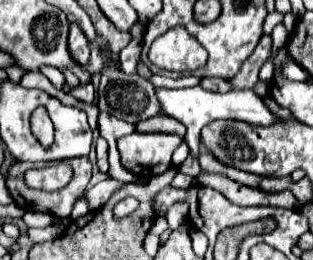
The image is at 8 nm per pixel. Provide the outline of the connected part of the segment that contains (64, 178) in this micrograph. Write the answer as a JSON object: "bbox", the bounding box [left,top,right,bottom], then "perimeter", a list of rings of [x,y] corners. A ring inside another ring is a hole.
{"bbox":[25,162,72,191],"perimeter":[[[60,162],[50,168],[40,168],[40,170],[28,170],[25,173],[26,183],[34,189],[46,191],[56,191],[72,178],[72,168],[66,162]]]}

